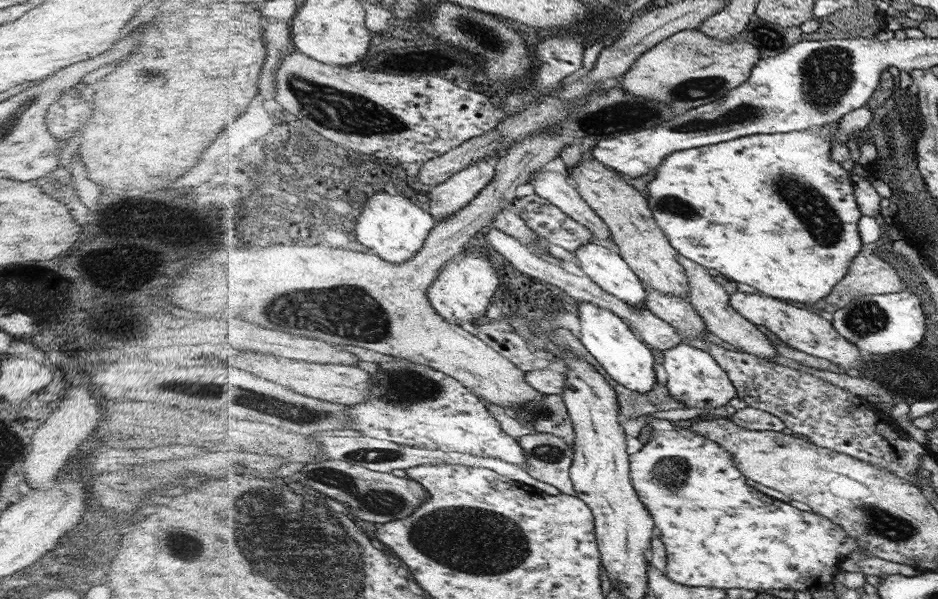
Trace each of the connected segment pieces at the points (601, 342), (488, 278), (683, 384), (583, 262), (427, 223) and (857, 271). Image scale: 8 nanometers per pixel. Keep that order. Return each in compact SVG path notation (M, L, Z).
M580 301L578 306L578 322L580 325L580 341L588 352L596 358L600 366L618 383L638 393L651 392L656 384L654 376L654 354L646 343L636 338L630 328L608 308L602 308L592 302Z
M464 250L444 266L438 280L432 284L428 296L431 297L436 310L448 322L452 322L452 324L476 323L484 319L484 314L492 302L496 288L498 288L498 276L496 276L494 268L490 266L488 258L481 252L473 251L470 253Z
M680 343L678 346L663 352L665 372L668 373L667 387L677 402L690 408L702 410L725 407L732 399L737 398L732 381L727 372L712 358L710 352Z
M588 242L574 254L580 260L580 267L586 276L608 294L624 300L634 308L642 308L646 304L645 284L618 252Z
M385 191L372 193L359 216L356 234L360 242L392 264L404 264L412 260L424 248L437 225L437 218L429 210L424 210L418 202L402 194L392 196Z
M871 251L858 252L852 260L852 264L848 266L848 272L844 274L844 278L832 288L832 292L818 300L816 304L807 304L806 309L812 310L822 316L831 316L831 314L846 307L852 299L858 298L878 298L879 295L893 295L896 292L902 292L905 281L896 274L896 270L884 259L880 259L878 254Z

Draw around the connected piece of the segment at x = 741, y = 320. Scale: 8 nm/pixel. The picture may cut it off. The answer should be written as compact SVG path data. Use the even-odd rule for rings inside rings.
M678 254L676 258L683 264L686 276L688 276L690 290L688 290L687 300L690 305L694 307L694 311L704 319L706 328L710 333L718 336L720 340L732 344L735 348L744 350L745 353L764 357L765 359L781 355L776 351L776 347L774 347L772 341L770 341L752 321L749 321L747 317L744 317L741 313L736 312L735 307L731 304L731 296L712 278L704 265L696 264L696 261L682 257L680 254Z

